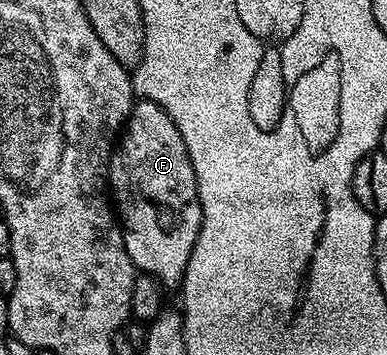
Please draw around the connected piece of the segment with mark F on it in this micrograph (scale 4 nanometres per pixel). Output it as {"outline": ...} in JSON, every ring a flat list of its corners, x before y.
{"outline":[[139,99,126,119,124,131,110,154,110,171,108,188,120,217,120,227,124,246,128,250,128,258,132,258,135,269,147,276,155,276,163,289,177,289,186,277,188,258,192,258,192,246,196,246,196,238,202,225,202,207,198,197,196,174,192,170,192,162,188,150,184,146,184,138,180,138,180,130,176,130,176,122,168,118,168,114,156,102]]}

